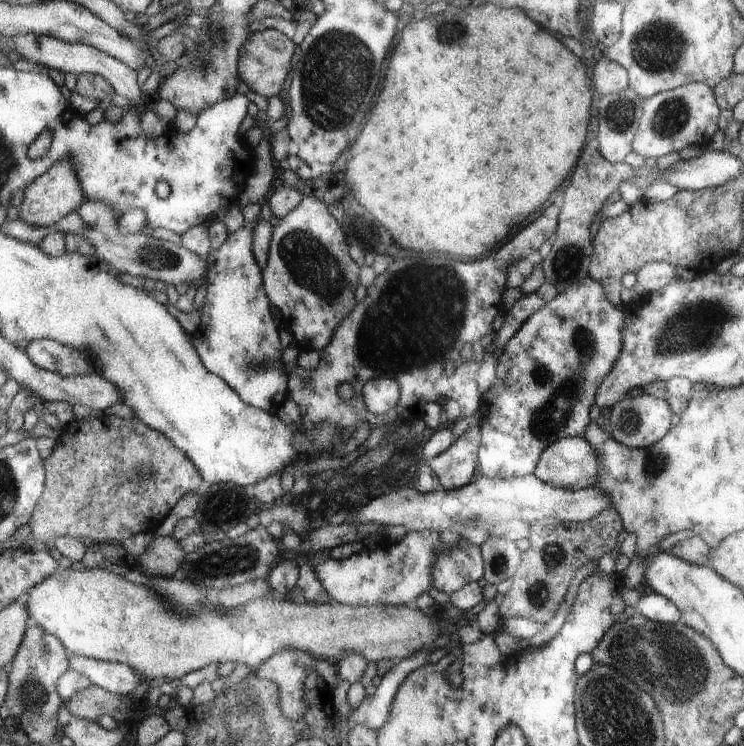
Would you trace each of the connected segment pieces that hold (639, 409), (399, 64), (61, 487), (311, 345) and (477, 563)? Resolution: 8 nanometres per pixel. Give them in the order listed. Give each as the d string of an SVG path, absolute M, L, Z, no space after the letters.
M639 394L635 398L629 396L621 398L609 410L609 416L607 416L603 425L606 428L606 435L613 438L616 442L631 449L641 449L652 446L670 430L671 416L672 413L665 399Z
M493 4L479 6L447 6L443 12L425 16L419 22L407 24L393 44L387 58L387 74L383 74L383 90L371 106L371 114L363 126L363 134L353 142L353 160L347 168L347 188L365 206L371 216L385 228L391 240L405 248L423 252L441 252L447 256L477 258L501 244L513 226L521 226L525 218L535 212L545 198L567 178L569 170L577 162L577 156L585 144L587 120L589 120L589 78L583 64L555 38L545 34L535 22L531 22L521 10L503 10Z
M97 416L89 418L88 420L76 420L69 418L63 427L61 435L57 439L57 447L54 454L51 454L50 458L45 460L46 462L46 490L43 492L42 498L38 501L38 505L35 508L33 517L28 523L30 527L29 541L26 542L27 547L36 547L39 544L45 544L55 541L57 538L70 535L71 537L78 537L81 540L87 542L96 543L122 543L127 538L138 534L147 533L152 536L157 530L158 526L163 524L163 520L169 516L169 512L179 504L179 500L187 494L196 494L203 496L203 492L207 490L208 483L201 472L195 467L191 458L185 451L180 450L165 434L161 434L159 430L153 432L153 428L149 428L146 423L143 423L138 417L133 416L131 419L124 420L123 418L117 418L117 416Z
M307 195L295 210L279 219L279 222L274 226L268 256L269 259L266 268L262 270L264 292L270 299L270 302L289 320L290 331L292 332L293 338L298 340L301 352L311 351L313 349L317 352L322 352L332 342L333 336L336 334L336 331L339 330L340 325L349 318L358 306L357 300L355 300L355 290L357 290L357 286L359 286L359 272L361 267L359 268L359 266L355 264L355 260L349 256L349 243L342 225L339 220L335 218L335 215L329 212L329 208L327 208L327 204L325 204L323 200L319 200L319 198L315 198L315 196Z
M456 547L435 558L432 584L437 590L449 595L465 584L481 579L483 572L479 547Z

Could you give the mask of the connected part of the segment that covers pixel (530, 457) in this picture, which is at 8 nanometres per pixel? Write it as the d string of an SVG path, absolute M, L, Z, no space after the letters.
M588 277L582 279L580 282L569 286L561 293L557 293L555 298L550 302L535 310L523 325L507 340L507 343L500 351L500 355L496 358L495 379L493 385L479 398L477 413L478 413L478 432L479 432L479 447L476 451L476 475L490 478L505 479L510 477L521 477L524 475L531 475L535 466L537 465L539 456L543 450L547 449L553 442L566 437L582 436L585 428L590 422L589 411L591 405L594 403L594 395L597 391L601 380L607 375L607 372L613 367L617 356L621 349L621 328L623 327L623 320L626 307L612 306L603 295L601 286L590 280Z

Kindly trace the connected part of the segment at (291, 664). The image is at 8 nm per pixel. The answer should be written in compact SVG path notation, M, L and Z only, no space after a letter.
M284 649L257 670L261 678L272 681L278 687L279 710L288 720L297 721L305 717L309 709L305 682L315 666L317 660L307 652Z

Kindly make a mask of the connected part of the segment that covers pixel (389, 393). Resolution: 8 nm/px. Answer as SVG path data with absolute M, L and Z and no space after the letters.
M391 378L372 379L363 390L364 405L373 416L381 415L397 405L399 400L398 383Z

